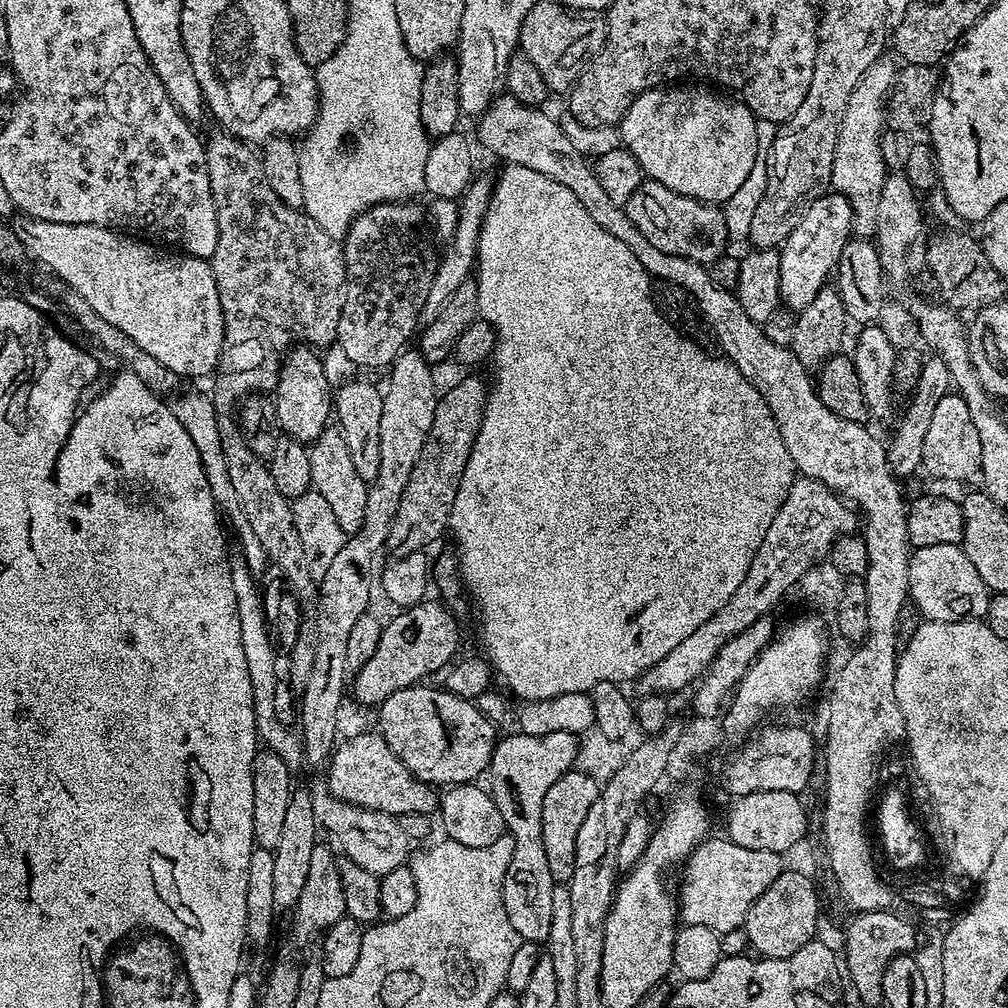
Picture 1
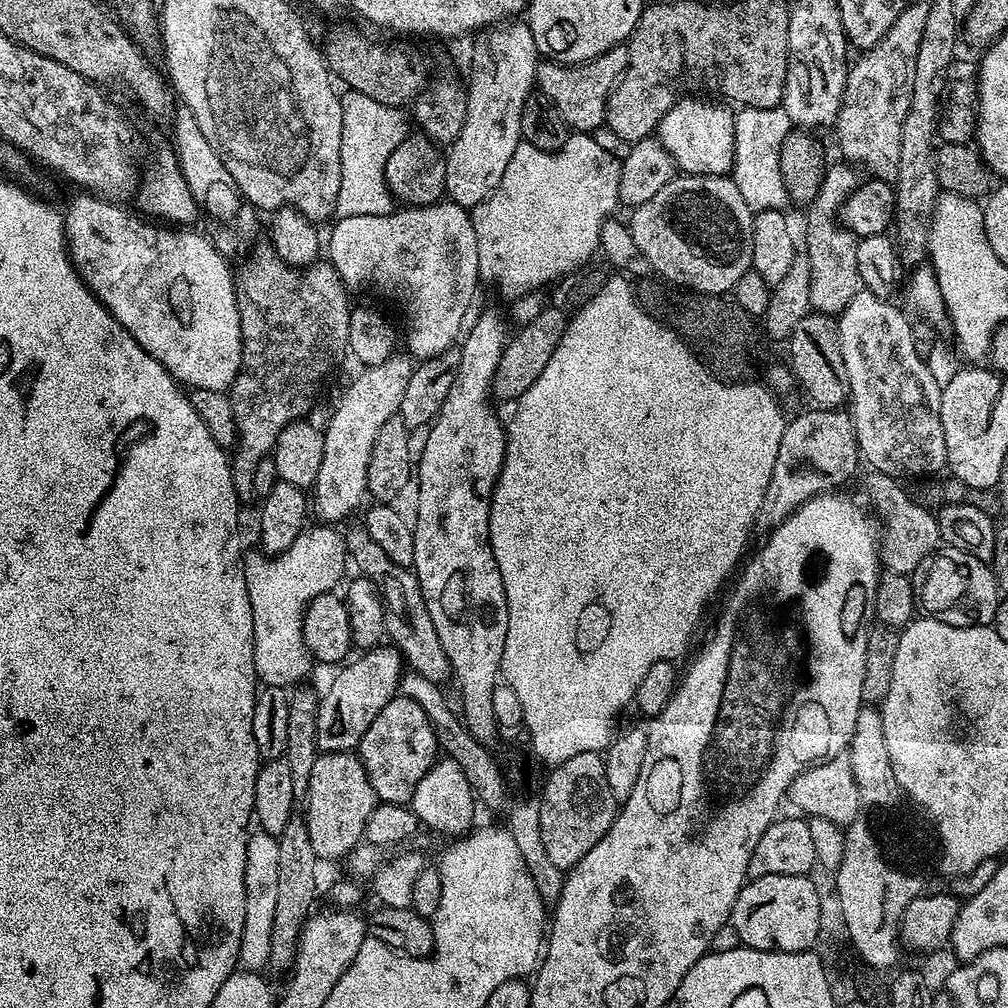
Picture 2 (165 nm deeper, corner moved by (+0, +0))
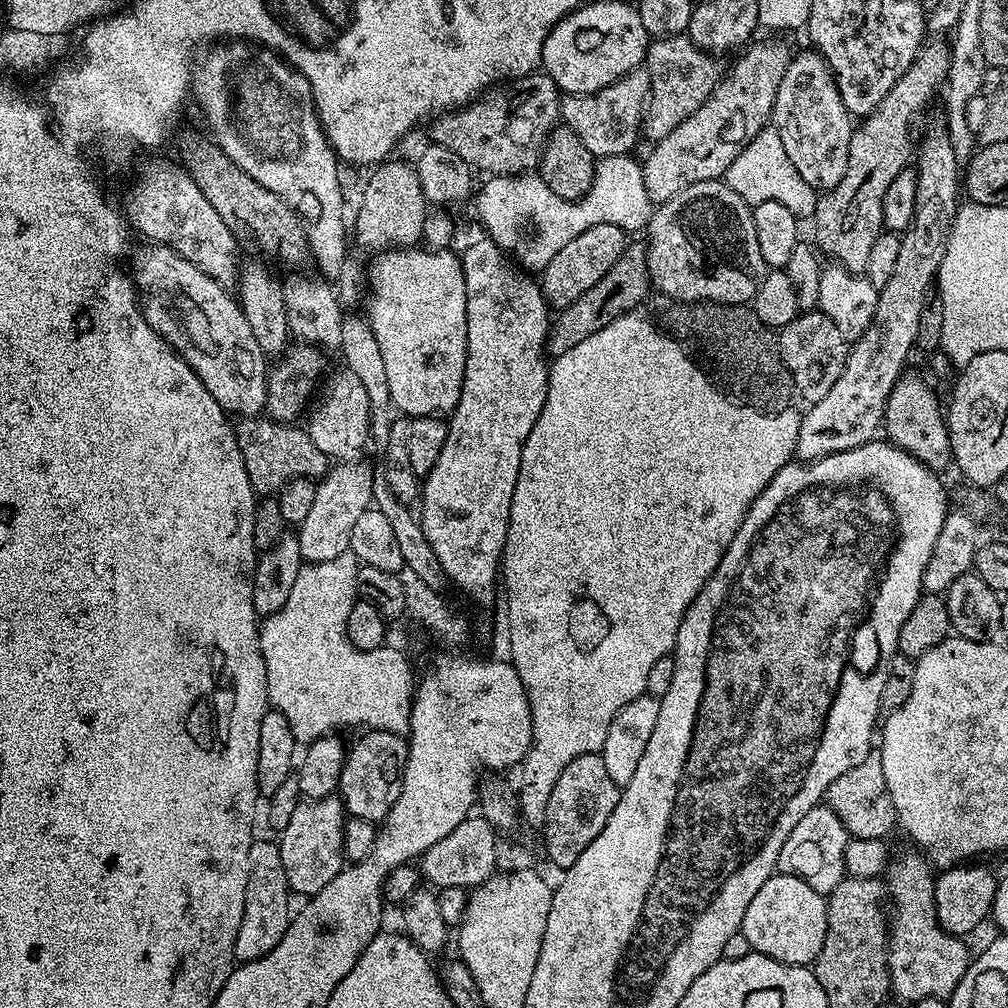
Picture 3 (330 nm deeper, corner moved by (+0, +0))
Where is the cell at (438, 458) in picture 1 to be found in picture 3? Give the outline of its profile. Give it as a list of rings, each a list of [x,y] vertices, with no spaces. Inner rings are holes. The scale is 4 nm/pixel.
[[[629,243],[621,256],[612,264],[610,270],[586,290],[582,296],[578,296],[574,302],[561,309],[553,319],[549,327],[547,351],[553,357],[562,355],[568,349],[597,333],[602,326],[606,326],[617,317],[633,311],[634,306],[643,302],[650,293],[650,281],[648,279],[648,254],[643,243]]]

